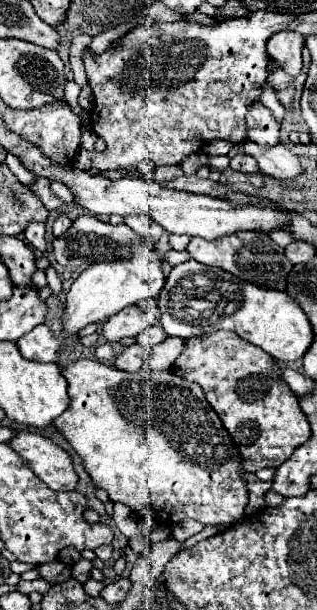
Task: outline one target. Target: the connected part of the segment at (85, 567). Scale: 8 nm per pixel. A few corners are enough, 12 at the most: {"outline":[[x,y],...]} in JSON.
{"outline":[[87,559],[77,561],[73,567],[73,577],[81,583],[91,577],[93,563]]}

